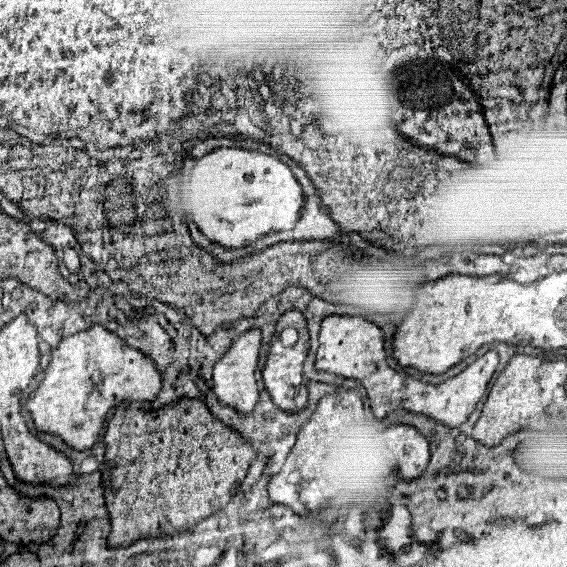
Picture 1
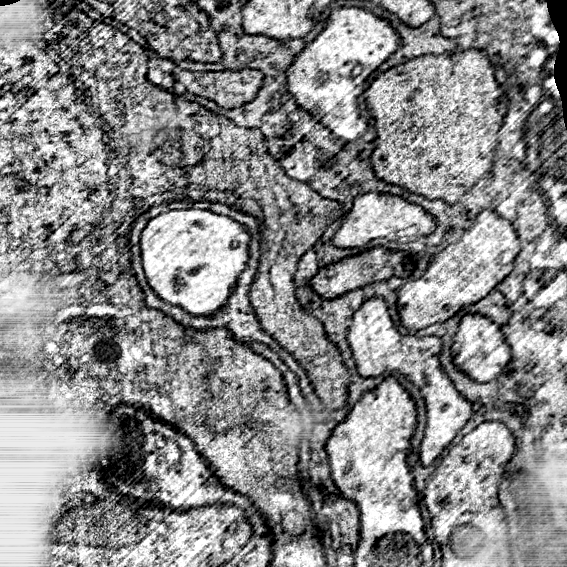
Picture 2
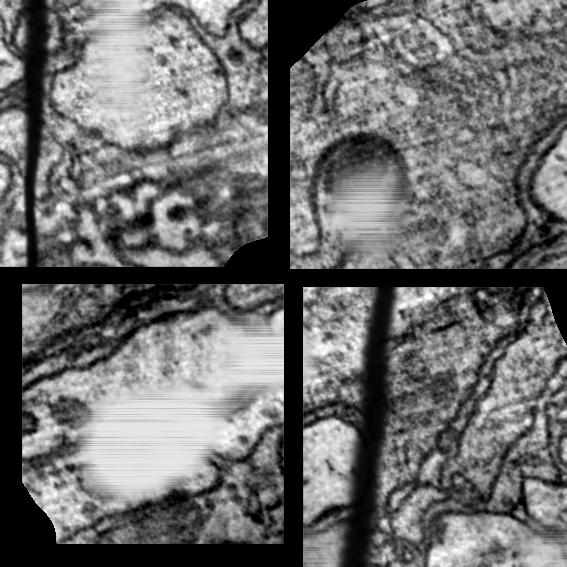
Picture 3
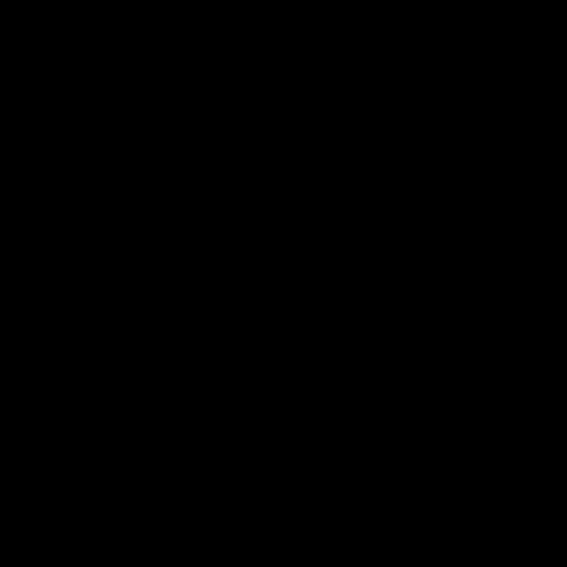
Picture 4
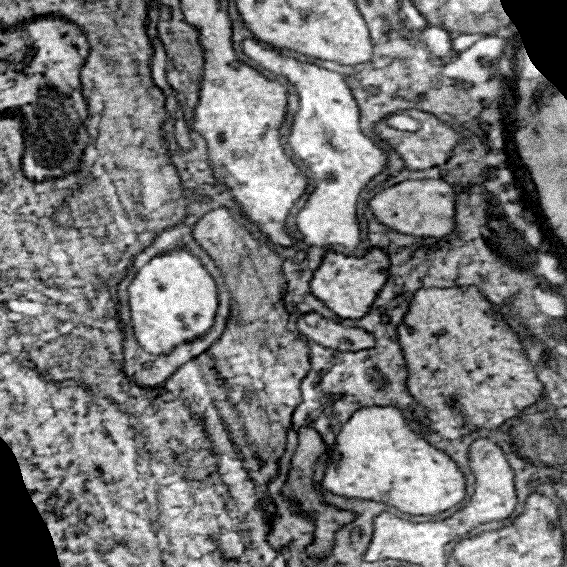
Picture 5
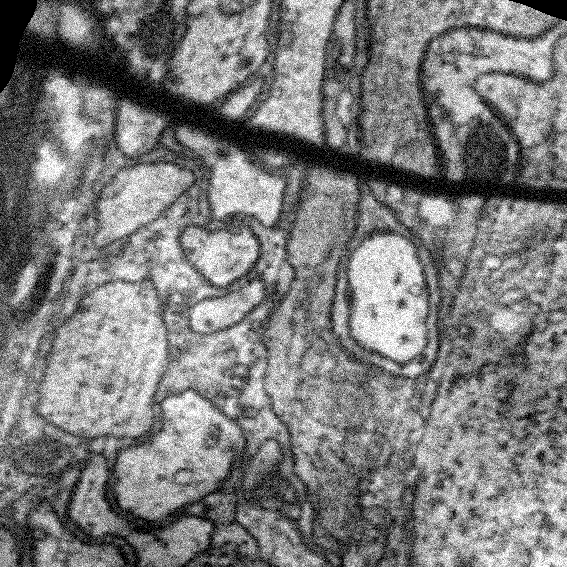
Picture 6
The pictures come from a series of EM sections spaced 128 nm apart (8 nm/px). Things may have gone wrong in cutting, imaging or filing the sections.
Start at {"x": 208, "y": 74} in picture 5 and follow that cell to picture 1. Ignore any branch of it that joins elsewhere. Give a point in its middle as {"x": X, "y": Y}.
{"x": 454, "y": 316}

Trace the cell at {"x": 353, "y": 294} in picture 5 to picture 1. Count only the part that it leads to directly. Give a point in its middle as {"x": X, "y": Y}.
{"x": 282, "y": 374}

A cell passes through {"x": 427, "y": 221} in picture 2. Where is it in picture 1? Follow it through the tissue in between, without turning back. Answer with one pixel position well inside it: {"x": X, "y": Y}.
{"x": 234, "y": 381}

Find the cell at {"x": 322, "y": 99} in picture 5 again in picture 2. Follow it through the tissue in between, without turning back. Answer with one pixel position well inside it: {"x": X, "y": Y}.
{"x": 377, "y": 347}

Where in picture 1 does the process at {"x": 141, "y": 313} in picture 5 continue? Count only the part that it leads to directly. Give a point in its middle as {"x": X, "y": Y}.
{"x": 238, "y": 195}

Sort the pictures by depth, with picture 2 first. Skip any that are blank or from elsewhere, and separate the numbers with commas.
2, 1, 3, 6, 5

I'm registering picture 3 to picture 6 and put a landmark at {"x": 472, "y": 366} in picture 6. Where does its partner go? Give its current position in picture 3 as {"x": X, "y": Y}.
{"x": 566, "y": 63}

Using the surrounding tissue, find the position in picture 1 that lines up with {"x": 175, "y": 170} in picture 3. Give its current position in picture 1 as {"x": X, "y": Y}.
{"x": 176, "y": 547}

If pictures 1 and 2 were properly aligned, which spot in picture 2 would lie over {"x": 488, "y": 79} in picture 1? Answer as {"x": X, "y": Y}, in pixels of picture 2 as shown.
{"x": 143, "y": 536}

